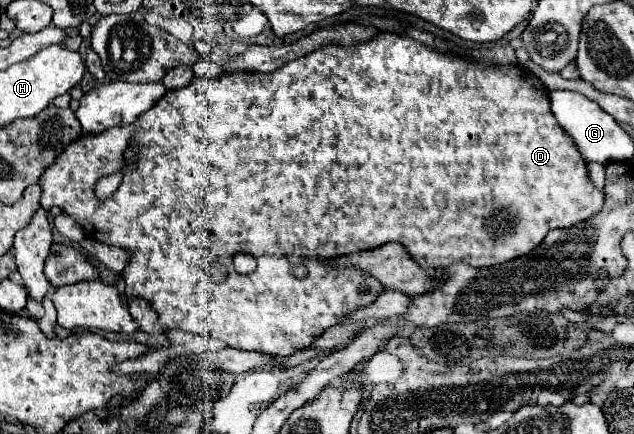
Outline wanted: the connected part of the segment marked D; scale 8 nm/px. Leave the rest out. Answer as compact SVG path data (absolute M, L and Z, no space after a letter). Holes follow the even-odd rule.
M376 33L372 39L352 45L330 43L310 55L304 55L302 59L286 63L272 73L238 71L224 73L214 79L194 77L190 85L168 91L154 107L138 115L130 127L112 127L110 131L102 131L98 135L80 135L74 139L62 151L62 155L58 155L56 163L44 171L38 185L42 187L40 205L46 211L50 207L60 207L82 225L86 237L122 247L130 253L130 261L122 271L126 295L148 299L160 315L160 323L164 323L168 329L182 329L188 333L222 339L228 347L268 355L292 355L294 351L308 347L318 335L322 335L324 329L336 325L342 315L354 311L356 307L370 305L376 295L382 293L382 285L368 273L362 273L360 269L330 269L320 265L320 259L350 255L362 249L376 249L388 241L394 241L402 243L408 255L426 271L446 269L454 263L466 263L470 267L494 267L530 253L534 247L538 247L538 243L542 243L548 231L574 227L594 217L604 203L604 193L592 185L582 155L552 115L548 91L530 71L524 69L522 77L522 67L518 65L482 65L448 51L442 53L430 49L412 37L396 33ZM130 141L140 145L138 167L124 173L122 185L110 199L98 201L94 197L96 181L124 167L122 153ZM236 253L254 255L258 261L256 271L250 275L238 275L232 267L232 257ZM212 263L226 267L228 277L224 283L212 283L208 279L206 267ZM298 263L308 267L308 277L302 281L294 279L290 273L290 267Z

